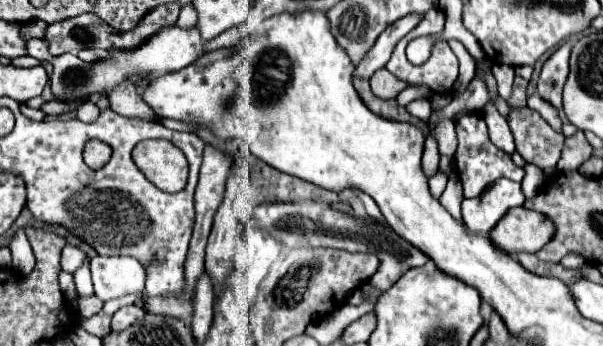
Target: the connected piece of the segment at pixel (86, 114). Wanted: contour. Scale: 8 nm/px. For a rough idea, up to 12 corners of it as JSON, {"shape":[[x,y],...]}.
{"shape":[[90,101],[77,111],[86,123],[96,120],[100,109]]}

